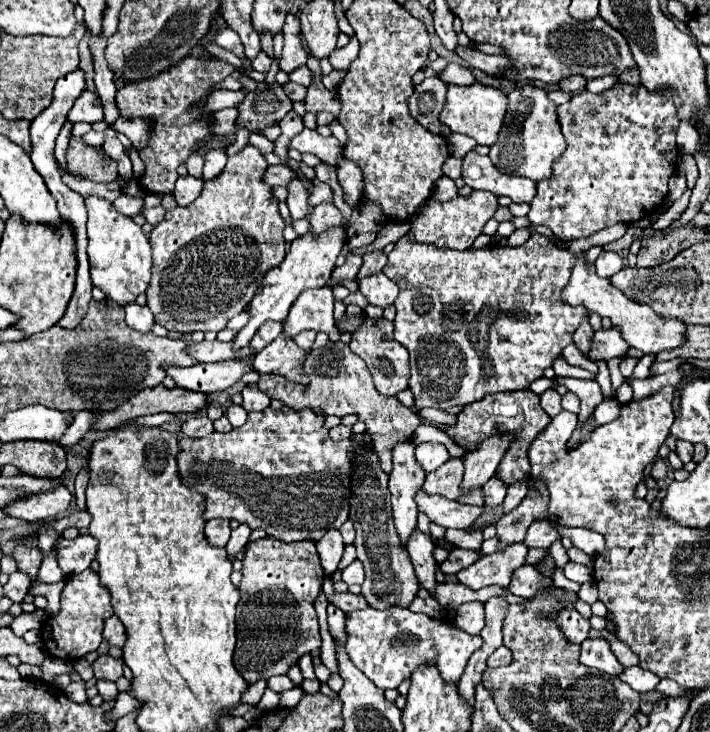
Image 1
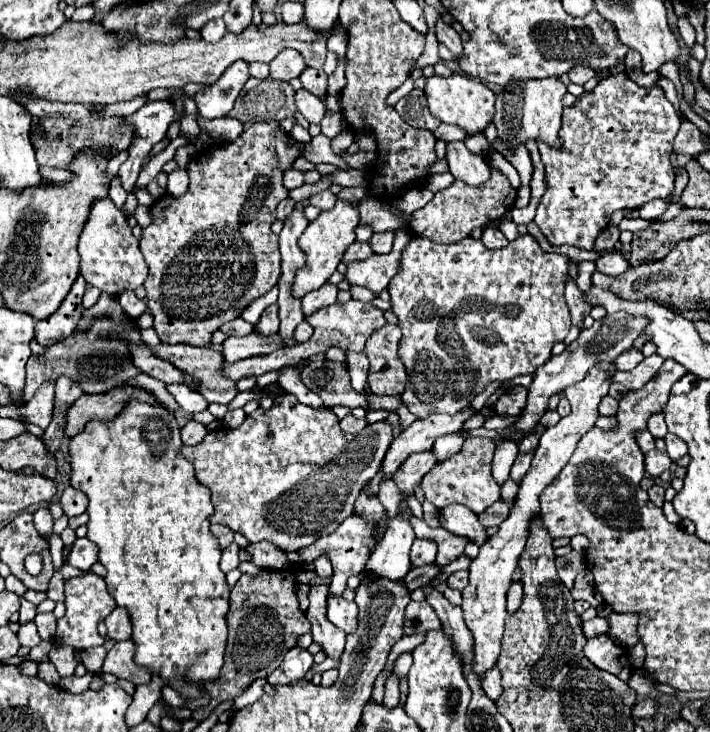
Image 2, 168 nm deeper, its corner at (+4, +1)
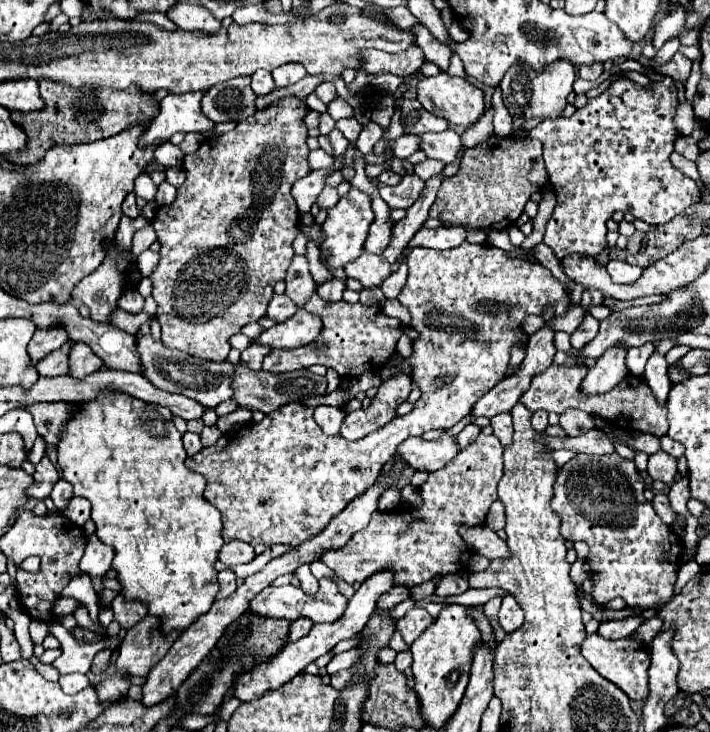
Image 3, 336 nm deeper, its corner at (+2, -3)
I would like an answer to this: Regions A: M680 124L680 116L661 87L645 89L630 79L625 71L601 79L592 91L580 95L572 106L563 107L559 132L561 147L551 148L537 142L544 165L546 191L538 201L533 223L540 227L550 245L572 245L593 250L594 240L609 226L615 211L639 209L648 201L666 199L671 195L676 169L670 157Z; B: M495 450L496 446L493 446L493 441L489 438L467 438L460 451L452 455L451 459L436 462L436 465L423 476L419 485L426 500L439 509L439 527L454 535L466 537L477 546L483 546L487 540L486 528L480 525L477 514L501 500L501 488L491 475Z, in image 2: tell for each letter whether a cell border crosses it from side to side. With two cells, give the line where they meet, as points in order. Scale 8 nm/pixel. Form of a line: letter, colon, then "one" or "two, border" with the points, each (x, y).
A: one
B: two, border (439, 510), (450, 503), (459, 503), (476, 514)

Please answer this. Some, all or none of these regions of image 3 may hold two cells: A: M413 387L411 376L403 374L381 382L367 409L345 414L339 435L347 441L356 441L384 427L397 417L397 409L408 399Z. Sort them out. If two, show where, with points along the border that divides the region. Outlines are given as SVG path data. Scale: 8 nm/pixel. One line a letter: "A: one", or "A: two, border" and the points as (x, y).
A: one

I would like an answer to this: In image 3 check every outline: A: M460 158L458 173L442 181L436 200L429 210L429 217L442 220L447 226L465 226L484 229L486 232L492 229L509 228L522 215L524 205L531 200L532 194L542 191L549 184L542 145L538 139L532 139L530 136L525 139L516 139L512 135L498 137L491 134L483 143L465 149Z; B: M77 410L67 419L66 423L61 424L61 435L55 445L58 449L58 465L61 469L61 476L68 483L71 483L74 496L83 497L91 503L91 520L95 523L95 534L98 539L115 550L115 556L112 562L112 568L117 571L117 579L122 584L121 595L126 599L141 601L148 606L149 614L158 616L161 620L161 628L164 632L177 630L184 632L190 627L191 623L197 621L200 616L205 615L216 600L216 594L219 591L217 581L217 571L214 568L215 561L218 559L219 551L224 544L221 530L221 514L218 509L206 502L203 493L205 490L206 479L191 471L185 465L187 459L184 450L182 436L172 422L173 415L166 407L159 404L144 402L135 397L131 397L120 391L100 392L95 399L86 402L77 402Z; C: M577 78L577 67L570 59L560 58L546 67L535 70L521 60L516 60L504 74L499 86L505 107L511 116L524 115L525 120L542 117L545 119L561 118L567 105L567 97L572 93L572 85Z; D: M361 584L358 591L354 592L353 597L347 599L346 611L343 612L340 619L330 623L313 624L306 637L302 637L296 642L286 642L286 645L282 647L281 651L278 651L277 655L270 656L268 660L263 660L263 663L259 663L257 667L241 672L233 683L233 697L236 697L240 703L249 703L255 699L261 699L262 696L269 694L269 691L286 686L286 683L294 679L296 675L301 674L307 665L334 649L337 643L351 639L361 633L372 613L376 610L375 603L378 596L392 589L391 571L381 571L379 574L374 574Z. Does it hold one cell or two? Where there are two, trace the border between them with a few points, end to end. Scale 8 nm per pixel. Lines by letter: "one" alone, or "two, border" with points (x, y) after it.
A: one
B: one
C: one
D: one

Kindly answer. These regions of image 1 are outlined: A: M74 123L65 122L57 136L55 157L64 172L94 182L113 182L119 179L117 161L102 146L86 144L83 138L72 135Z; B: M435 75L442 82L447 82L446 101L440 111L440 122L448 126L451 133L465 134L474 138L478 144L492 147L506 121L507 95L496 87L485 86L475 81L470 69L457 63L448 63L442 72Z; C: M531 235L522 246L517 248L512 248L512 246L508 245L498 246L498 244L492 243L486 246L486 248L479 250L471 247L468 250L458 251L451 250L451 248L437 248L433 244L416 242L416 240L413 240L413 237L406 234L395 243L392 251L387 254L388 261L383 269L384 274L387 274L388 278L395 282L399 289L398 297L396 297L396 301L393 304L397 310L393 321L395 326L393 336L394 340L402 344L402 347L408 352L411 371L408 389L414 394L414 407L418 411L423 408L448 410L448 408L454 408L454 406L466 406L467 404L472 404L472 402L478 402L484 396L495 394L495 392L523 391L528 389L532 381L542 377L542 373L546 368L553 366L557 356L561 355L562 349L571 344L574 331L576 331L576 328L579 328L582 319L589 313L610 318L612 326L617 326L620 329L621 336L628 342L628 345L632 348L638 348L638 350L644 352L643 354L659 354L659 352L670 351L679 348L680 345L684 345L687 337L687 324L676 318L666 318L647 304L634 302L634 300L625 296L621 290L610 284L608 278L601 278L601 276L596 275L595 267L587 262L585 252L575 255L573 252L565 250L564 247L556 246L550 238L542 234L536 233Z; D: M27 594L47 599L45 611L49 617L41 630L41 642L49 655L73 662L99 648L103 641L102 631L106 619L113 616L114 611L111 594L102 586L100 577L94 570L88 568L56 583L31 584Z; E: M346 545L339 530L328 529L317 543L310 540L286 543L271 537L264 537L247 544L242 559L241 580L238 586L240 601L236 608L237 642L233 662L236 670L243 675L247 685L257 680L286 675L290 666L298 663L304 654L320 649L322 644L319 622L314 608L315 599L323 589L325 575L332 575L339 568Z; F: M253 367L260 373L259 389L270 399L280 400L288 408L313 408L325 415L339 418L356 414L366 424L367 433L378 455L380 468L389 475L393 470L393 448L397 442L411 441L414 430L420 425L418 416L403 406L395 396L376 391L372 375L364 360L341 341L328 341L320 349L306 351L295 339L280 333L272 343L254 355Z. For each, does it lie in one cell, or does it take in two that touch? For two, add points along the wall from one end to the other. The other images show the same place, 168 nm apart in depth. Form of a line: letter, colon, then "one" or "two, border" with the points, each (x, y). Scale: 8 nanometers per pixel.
A: two, border (71, 134), (66, 149), (66, 167), (69, 171)
B: two, border (474, 81), (465, 85), (458, 83), (447, 84)
C: two, border (576, 255), (568, 283), (561, 290), (560, 297), (571, 305), (581, 305), (588, 313)
D: two, border (66, 579), (60, 593), (60, 608), (55, 615), (49, 616)
E: two, border (316, 543), (315, 549), (319, 563), (325, 574)
F: two, border (308, 351), (302, 365), (308, 379), (307, 385), (296, 383), (276, 373), (261, 375)

